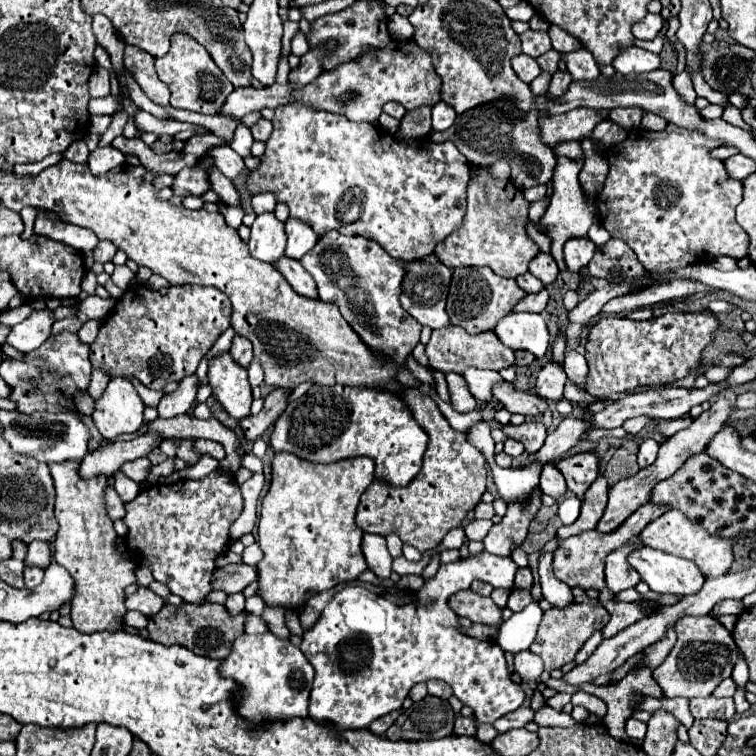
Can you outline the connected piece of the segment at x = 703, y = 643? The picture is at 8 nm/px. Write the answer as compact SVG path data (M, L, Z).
M685 615L675 623L677 643L667 655L665 663L657 669L655 681L663 687L665 697L709 697L715 687L731 677L733 665L737 661L737 645L733 643L731 633L713 617L693 617Z

